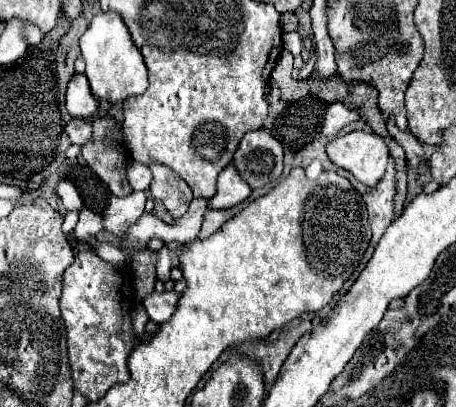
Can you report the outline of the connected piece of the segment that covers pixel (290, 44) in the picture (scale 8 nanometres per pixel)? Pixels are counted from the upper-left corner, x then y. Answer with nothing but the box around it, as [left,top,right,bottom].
[283,31,303,57]

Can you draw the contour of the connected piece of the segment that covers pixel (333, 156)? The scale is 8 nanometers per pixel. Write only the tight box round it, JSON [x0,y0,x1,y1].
[327,131,389,187]

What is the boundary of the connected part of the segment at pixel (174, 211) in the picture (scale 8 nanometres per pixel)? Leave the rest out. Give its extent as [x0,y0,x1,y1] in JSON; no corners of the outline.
[149,163,193,219]

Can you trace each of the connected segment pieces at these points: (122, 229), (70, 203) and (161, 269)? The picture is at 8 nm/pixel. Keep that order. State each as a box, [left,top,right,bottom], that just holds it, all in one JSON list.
[[103,191,147,239],[55,181,83,209],[157,244,171,281]]

